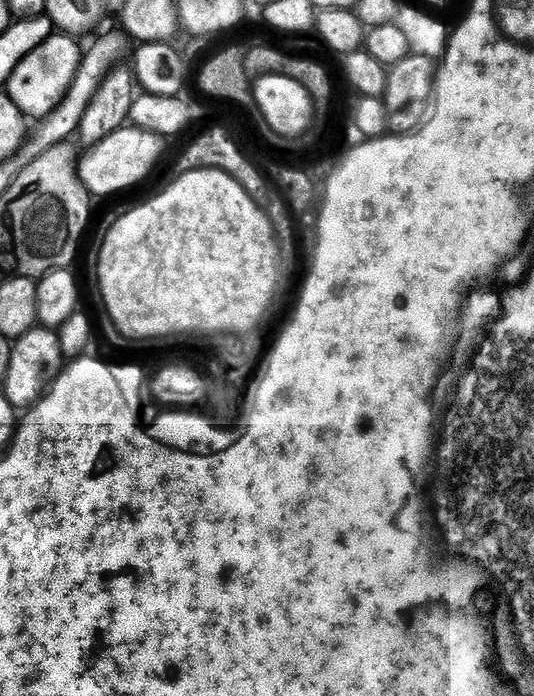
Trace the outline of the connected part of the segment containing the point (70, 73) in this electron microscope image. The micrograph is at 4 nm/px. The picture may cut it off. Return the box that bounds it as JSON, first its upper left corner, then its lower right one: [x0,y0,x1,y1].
[6,34,82,117]

